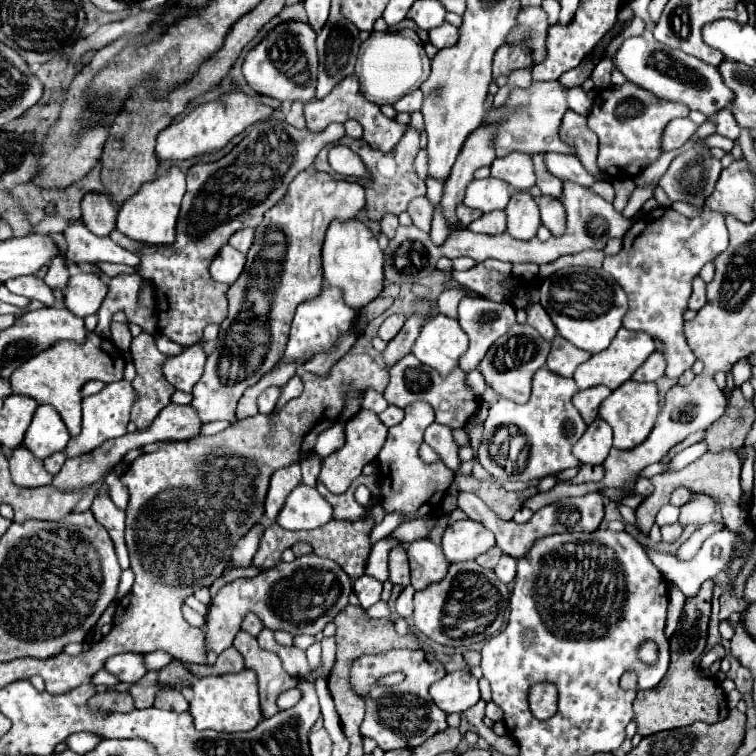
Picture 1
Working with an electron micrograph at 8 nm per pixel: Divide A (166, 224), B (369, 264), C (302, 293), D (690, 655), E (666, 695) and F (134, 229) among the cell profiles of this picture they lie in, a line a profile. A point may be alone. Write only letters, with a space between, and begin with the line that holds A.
A F
B
C
D E

